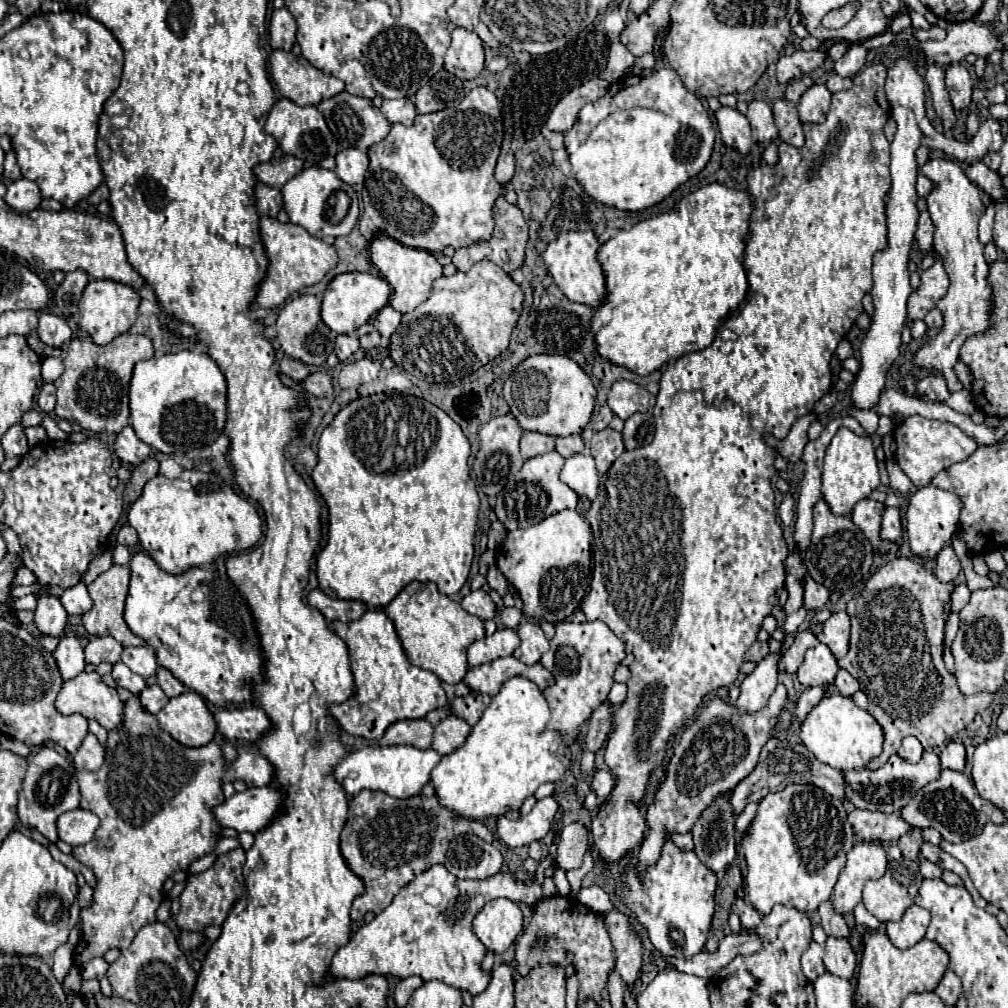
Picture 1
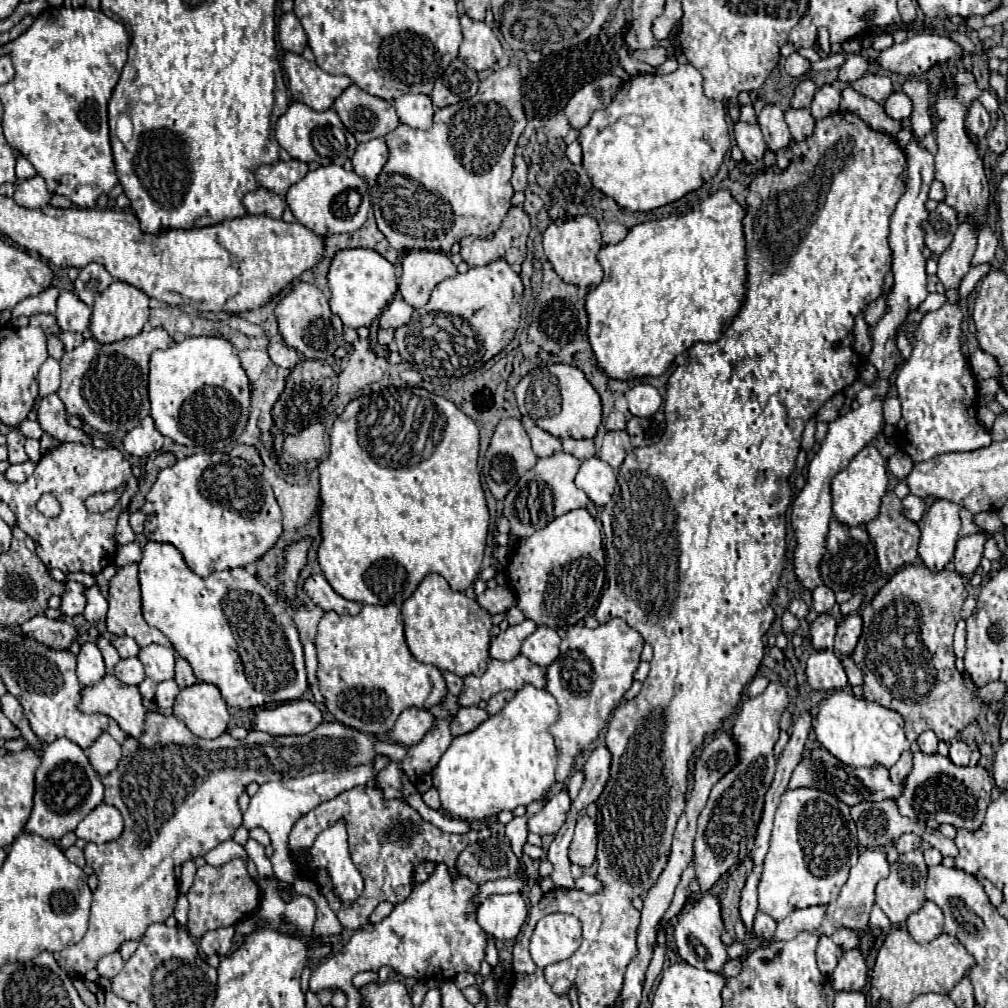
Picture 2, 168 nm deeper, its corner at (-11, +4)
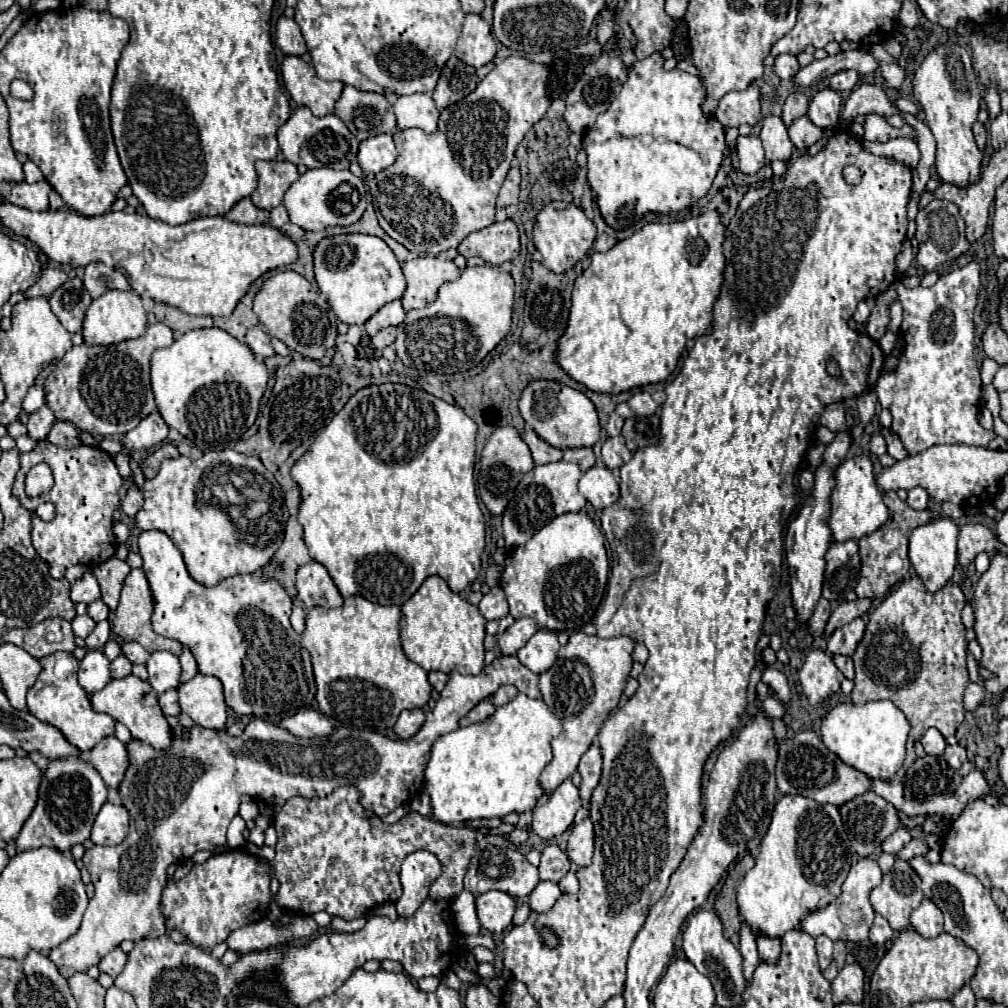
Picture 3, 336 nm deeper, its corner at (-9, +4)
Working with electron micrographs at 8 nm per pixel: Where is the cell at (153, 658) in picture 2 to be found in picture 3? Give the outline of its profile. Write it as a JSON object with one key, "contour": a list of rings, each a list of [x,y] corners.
{"contour":[[[153,651],[149,655],[145,667],[149,671],[149,685],[157,693],[163,693],[163,691],[179,685],[181,665],[179,665],[179,659],[173,653],[169,653],[169,651]]]}

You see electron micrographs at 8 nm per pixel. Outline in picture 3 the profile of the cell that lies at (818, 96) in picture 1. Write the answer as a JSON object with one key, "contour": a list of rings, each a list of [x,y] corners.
{"contour":[[[821,89],[813,95],[811,103],[809,103],[809,119],[821,127],[821,129],[827,129],[827,127],[835,127],[837,121],[839,121],[839,111],[841,111],[841,93],[839,91],[833,91],[833,89]]]}

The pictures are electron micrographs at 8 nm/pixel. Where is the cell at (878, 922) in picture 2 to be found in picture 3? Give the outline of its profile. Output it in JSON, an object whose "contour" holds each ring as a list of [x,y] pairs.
{"contour":[[[879,913],[875,915],[875,921],[873,921],[871,929],[869,929],[869,939],[871,939],[871,943],[875,943],[875,945],[887,945],[887,943],[893,939],[893,929],[891,929],[891,925],[889,925]]]}

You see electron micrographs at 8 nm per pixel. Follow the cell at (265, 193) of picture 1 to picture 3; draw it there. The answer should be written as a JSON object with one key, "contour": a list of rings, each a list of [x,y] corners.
{"contour":[[[245,197],[239,203],[235,203],[235,207],[225,215],[225,219],[237,221],[237,223],[247,223],[247,225],[259,225],[259,223],[269,221],[269,211],[255,207],[253,201],[249,197]]]}

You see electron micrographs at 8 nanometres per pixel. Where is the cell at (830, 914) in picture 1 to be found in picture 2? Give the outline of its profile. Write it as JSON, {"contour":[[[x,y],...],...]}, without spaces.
{"contour":[[[839,929],[835,935],[833,935],[833,941],[841,947],[841,949],[855,949],[859,939],[857,939],[857,933],[851,931],[851,929]]]}

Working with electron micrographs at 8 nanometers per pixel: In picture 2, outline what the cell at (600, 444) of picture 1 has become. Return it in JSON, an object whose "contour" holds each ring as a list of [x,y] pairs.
{"contour":[[[609,431],[603,439],[603,447],[599,457],[607,461],[613,469],[619,469],[619,465],[625,461],[627,453],[631,451],[631,441],[627,431]]]}

